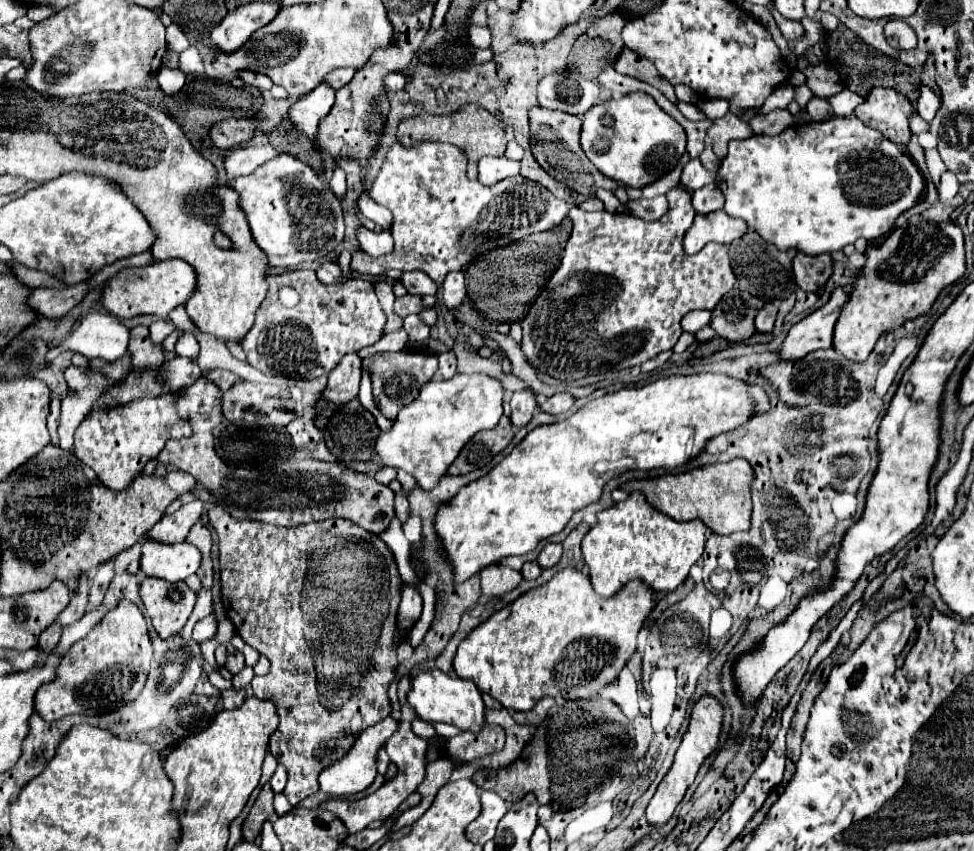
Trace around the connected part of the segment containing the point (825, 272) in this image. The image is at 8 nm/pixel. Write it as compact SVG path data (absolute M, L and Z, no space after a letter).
M798 253L794 257L794 277L802 291L818 291L832 275L832 257L828 253L806 255Z

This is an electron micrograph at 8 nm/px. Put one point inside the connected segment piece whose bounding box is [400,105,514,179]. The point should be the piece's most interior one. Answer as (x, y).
(475, 131)

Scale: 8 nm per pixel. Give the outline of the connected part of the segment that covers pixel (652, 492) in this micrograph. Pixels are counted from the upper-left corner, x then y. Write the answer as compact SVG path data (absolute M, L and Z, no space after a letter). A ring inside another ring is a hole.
M734 459L728 463L716 463L708 467L698 467L680 475L660 475L656 479L632 479L624 483L620 489L644 491L648 503L666 513L674 521L692 521L702 519L704 525L716 535L730 535L736 531L750 529L752 515L752 489L750 483L754 479L754 471L746 459Z

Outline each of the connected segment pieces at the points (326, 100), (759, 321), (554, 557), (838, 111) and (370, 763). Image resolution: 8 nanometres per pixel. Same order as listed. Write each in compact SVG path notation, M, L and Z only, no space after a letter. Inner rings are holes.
M320 83L312 93L304 95L298 103L290 107L290 121L294 121L296 131L288 137L294 139L298 131L306 133L308 139L316 139L318 121L332 109L334 105L334 89L326 83Z
M766 303L766 305L758 311L758 315L756 315L756 329L758 329L760 333L772 331L772 329L774 329L774 321L776 321L776 313L778 313L778 309L776 309L772 303Z
M550 543L542 549L542 553L538 557L538 565L542 569L550 569L560 561L560 555L562 555L562 545L560 543Z
M846 87L840 93L836 93L834 97L828 99L834 115L838 115L838 117L854 115L854 109L856 109L856 105L860 105L860 101L864 101L864 99L858 93L846 89Z
M386 717L384 721L368 727L364 733L360 733L356 743L348 751L348 755L344 755L340 761L332 763L328 769L324 769L320 773L320 777L318 777L320 791L324 791L332 797L350 797L350 795L356 795L356 793L364 791L366 787L370 787L372 781L376 779L376 751L388 741L388 737L398 729L398 725L400 723L396 719Z

